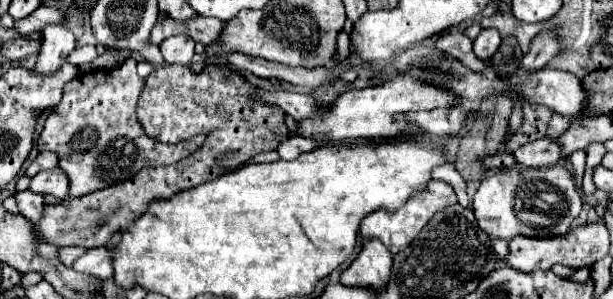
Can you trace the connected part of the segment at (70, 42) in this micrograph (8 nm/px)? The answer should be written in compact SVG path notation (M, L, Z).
M49 24L43 28L43 44L37 56L37 64L33 68L39 76L51 76L61 70L67 56L75 48L75 36L65 26Z

